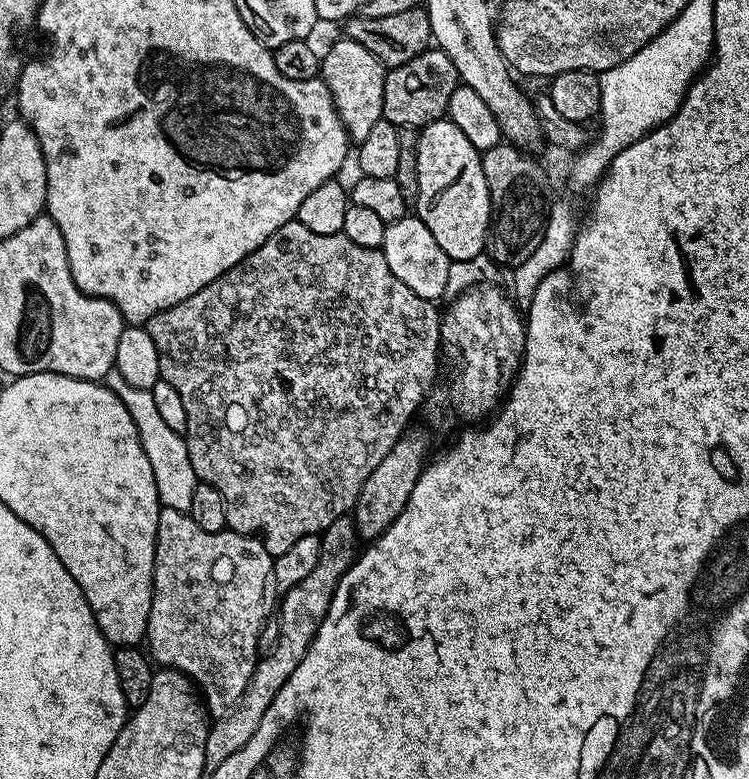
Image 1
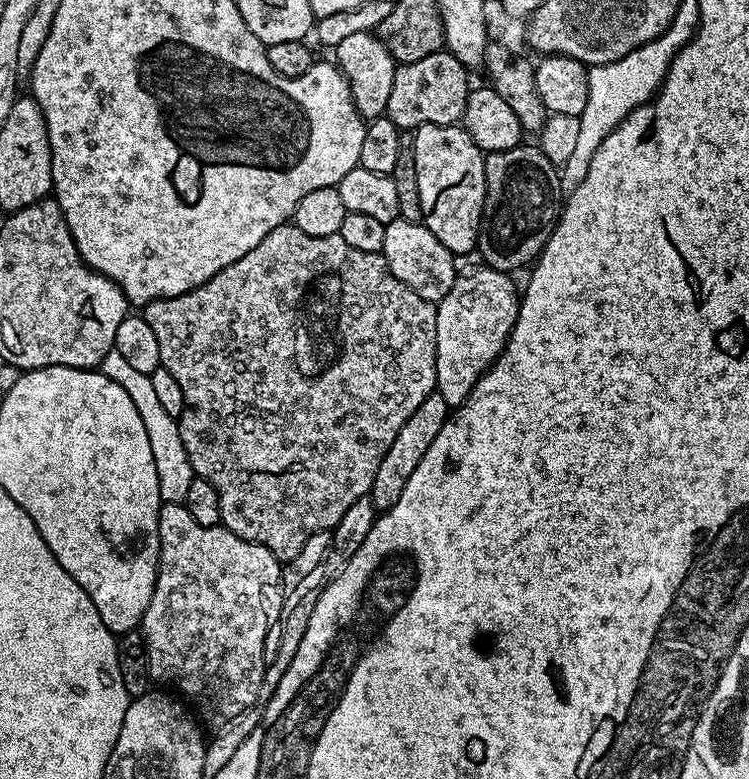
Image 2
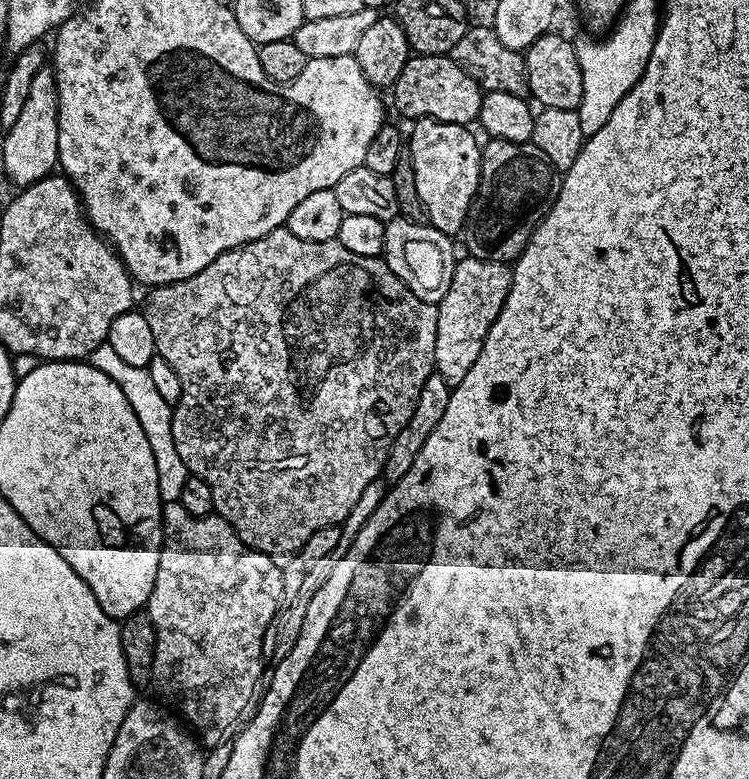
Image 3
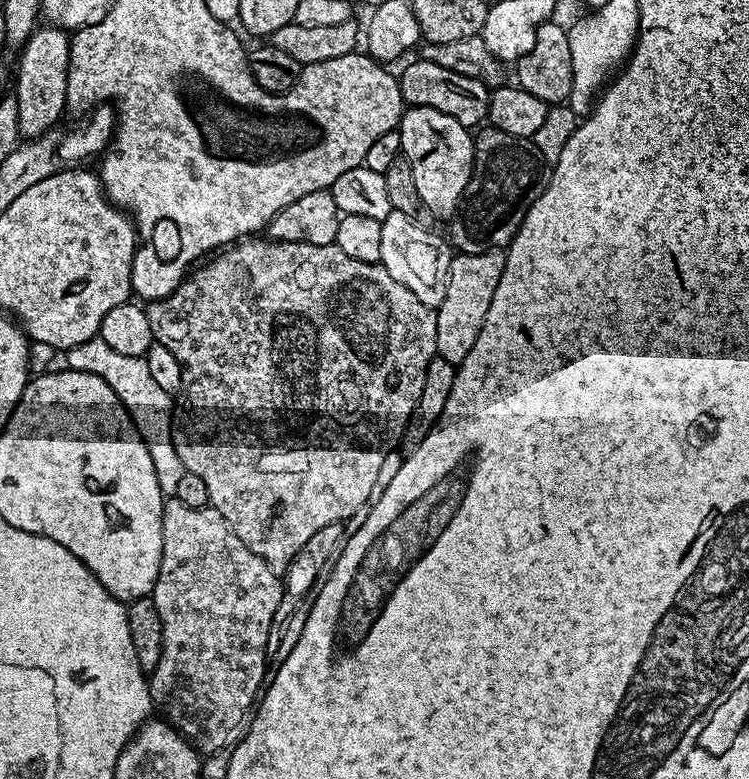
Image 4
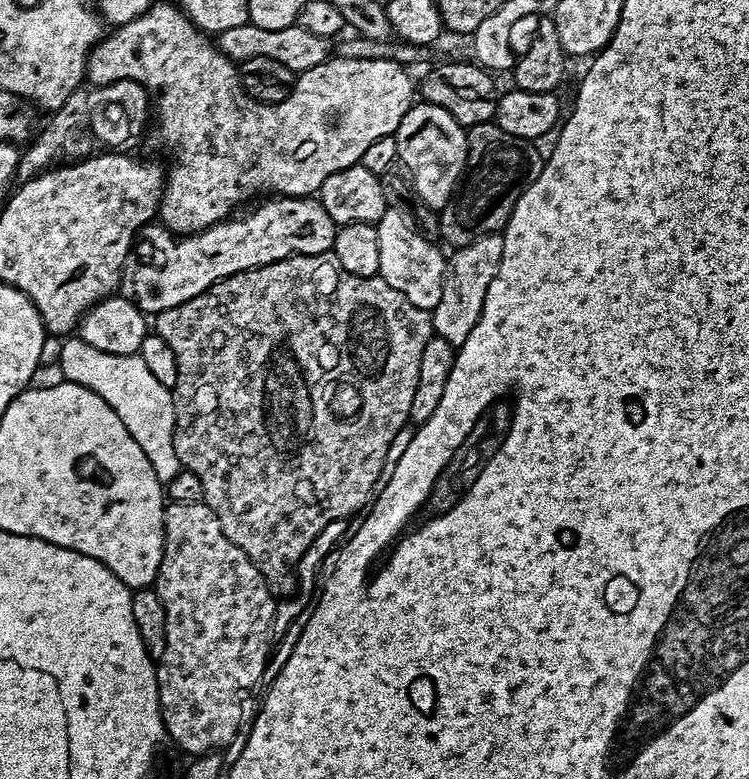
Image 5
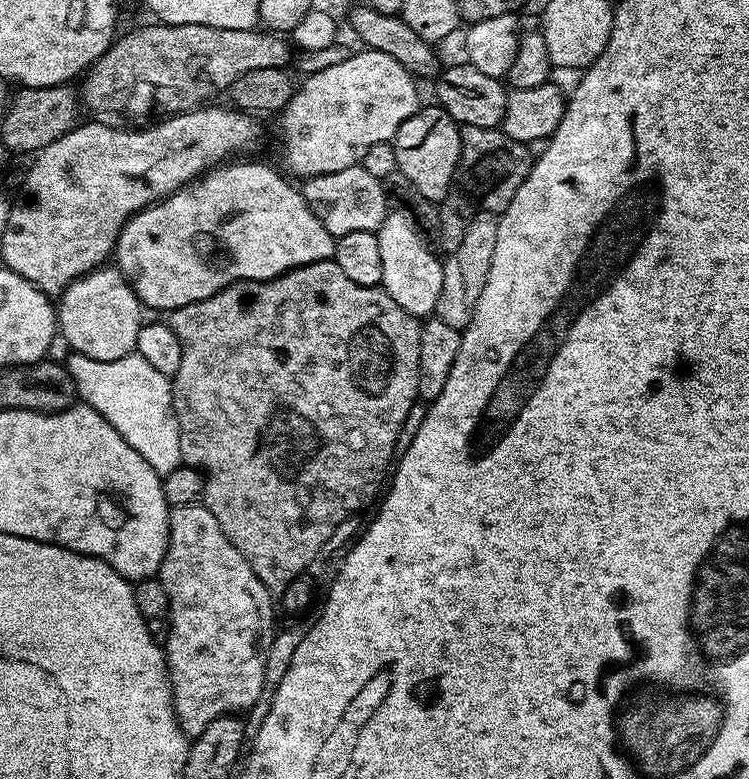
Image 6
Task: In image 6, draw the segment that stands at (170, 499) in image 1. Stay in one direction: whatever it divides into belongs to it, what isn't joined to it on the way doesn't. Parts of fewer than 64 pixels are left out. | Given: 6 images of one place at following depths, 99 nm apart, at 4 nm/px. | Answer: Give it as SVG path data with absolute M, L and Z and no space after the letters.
M72 352L69 357L66 367L83 403L98 410L98 414L102 414L102 418L106 418L106 422L110 422L110 426L114 426L114 430L118 430L118 434L122 434L122 438L126 438L126 442L150 462L160 477L181 467L180 424L176 421L176 411L172 409L169 377L158 374L146 358L135 354L114 362L86 358L77 352Z

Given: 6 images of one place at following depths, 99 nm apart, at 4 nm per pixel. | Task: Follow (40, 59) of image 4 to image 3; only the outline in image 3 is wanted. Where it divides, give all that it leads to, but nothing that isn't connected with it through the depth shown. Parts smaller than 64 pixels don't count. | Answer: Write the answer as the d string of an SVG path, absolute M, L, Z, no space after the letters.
M51 67L40 68L30 82L30 94L22 114L12 128L7 129L4 140L4 172L16 183L27 186L44 176L53 175L58 164L58 112L56 106L56 77Z

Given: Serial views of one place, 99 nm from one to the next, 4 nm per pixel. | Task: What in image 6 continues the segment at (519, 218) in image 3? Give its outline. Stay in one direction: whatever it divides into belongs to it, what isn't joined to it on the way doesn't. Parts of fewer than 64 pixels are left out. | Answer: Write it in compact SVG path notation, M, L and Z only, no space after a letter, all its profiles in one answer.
M463 125L460 128L460 161L456 176L444 199L439 201L440 230L438 241L445 253L458 250L470 222L481 214L499 214L510 206L518 186L526 182L534 159L527 144L510 138L500 128Z

